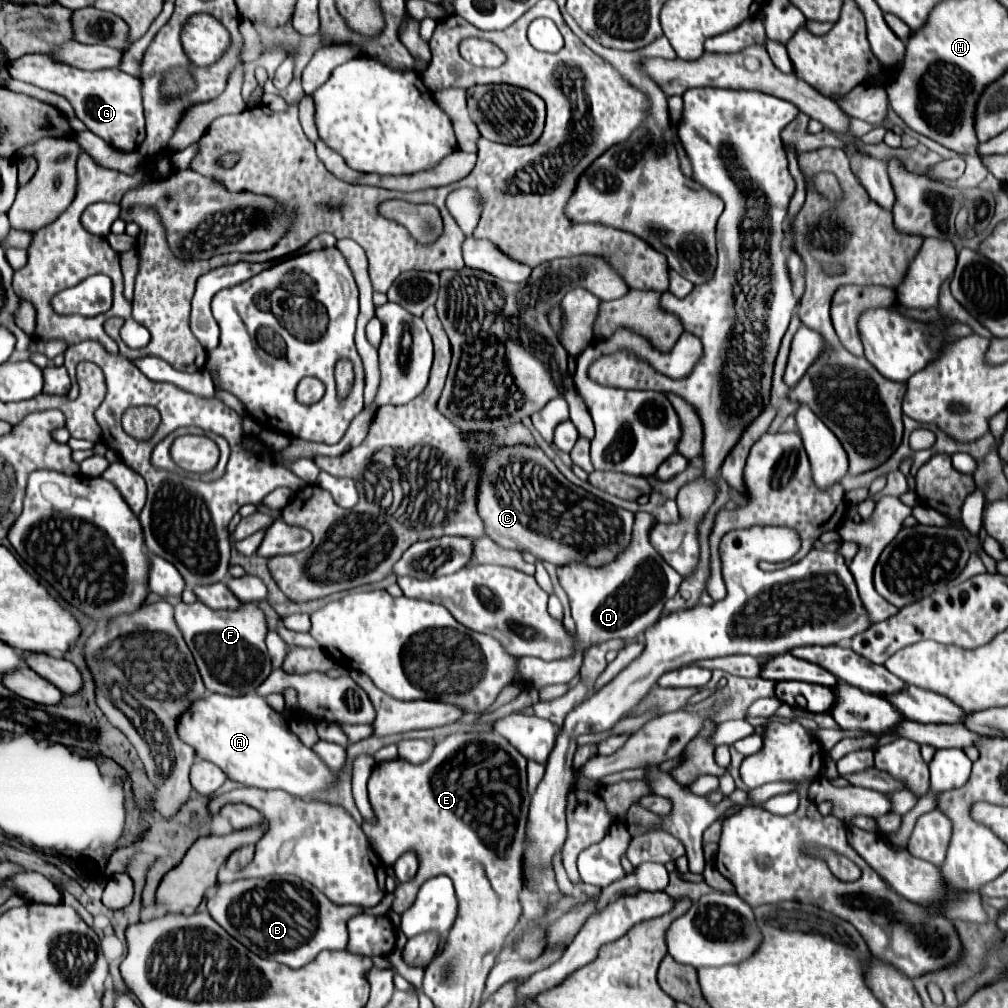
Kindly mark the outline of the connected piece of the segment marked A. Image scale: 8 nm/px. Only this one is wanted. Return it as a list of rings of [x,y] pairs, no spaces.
[[[210,693],[194,701],[176,723],[184,743],[194,747],[196,757],[218,765],[228,779],[258,789],[282,789],[300,799],[312,799],[334,783],[334,773],[324,761],[288,729],[286,719],[268,707],[256,693],[244,697],[220,697]]]

